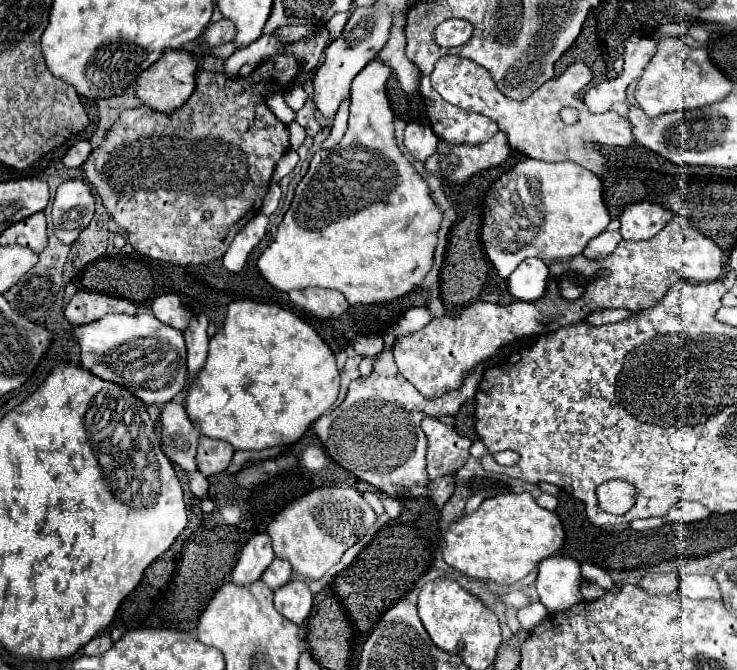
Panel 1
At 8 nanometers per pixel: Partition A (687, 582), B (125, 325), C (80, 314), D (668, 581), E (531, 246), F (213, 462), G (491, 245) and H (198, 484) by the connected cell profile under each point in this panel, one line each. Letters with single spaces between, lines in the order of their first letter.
A
B
C
D
E G
F
H

